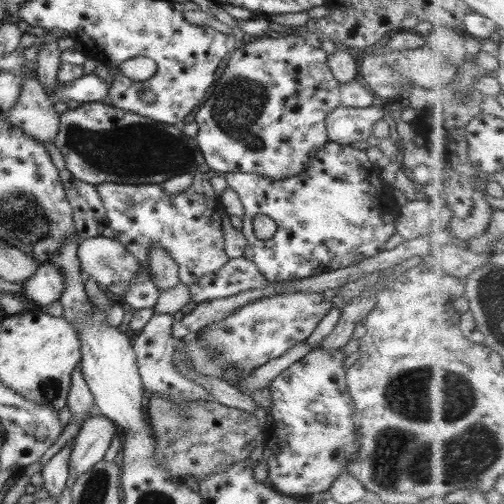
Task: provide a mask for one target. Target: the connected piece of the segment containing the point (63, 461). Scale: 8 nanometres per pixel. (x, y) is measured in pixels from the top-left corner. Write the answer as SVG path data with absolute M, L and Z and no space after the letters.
M73 439L56 452L49 461L40 468L43 478L42 487L47 490L49 497L58 500L61 497L61 490L65 488L65 480L68 477L68 456L71 455Z

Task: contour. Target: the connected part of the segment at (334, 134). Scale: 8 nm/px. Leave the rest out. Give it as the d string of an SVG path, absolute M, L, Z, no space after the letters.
M337 106L325 117L324 125L329 142L340 145L366 140L376 120L383 116L384 109L369 106L367 108L349 108Z

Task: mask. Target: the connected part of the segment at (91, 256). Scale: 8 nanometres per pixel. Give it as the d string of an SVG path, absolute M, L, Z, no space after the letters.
M103 235L82 239L77 247L80 271L105 286L110 297L123 296L140 266L118 240Z

